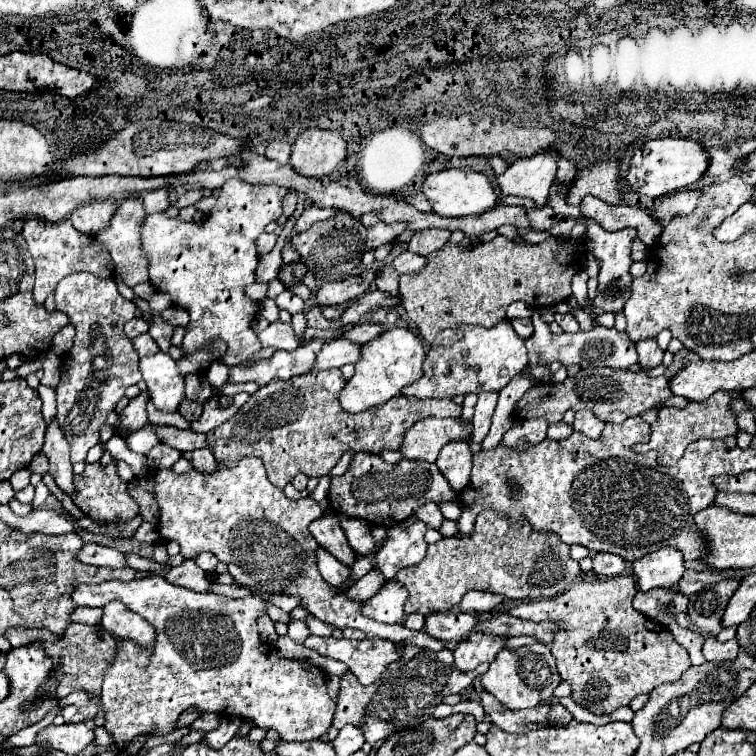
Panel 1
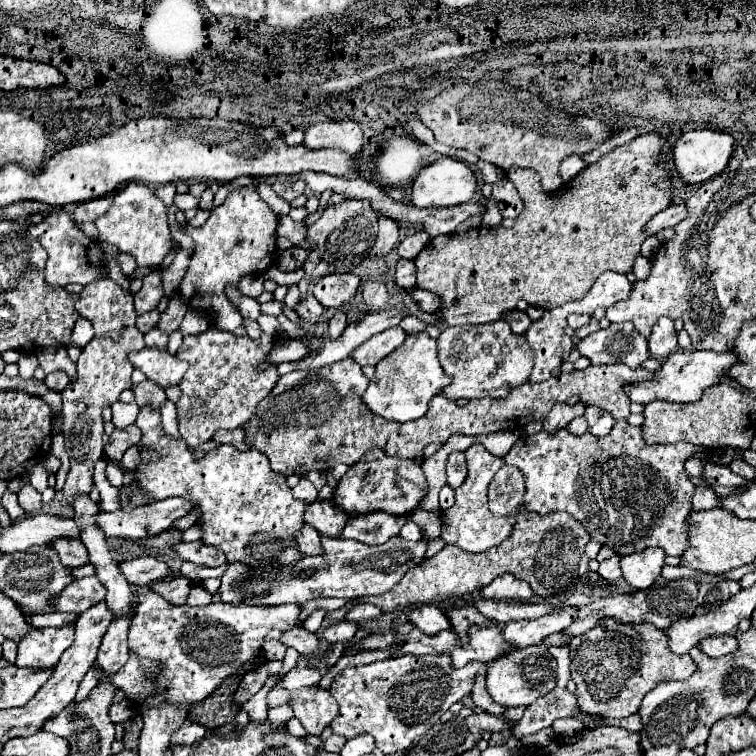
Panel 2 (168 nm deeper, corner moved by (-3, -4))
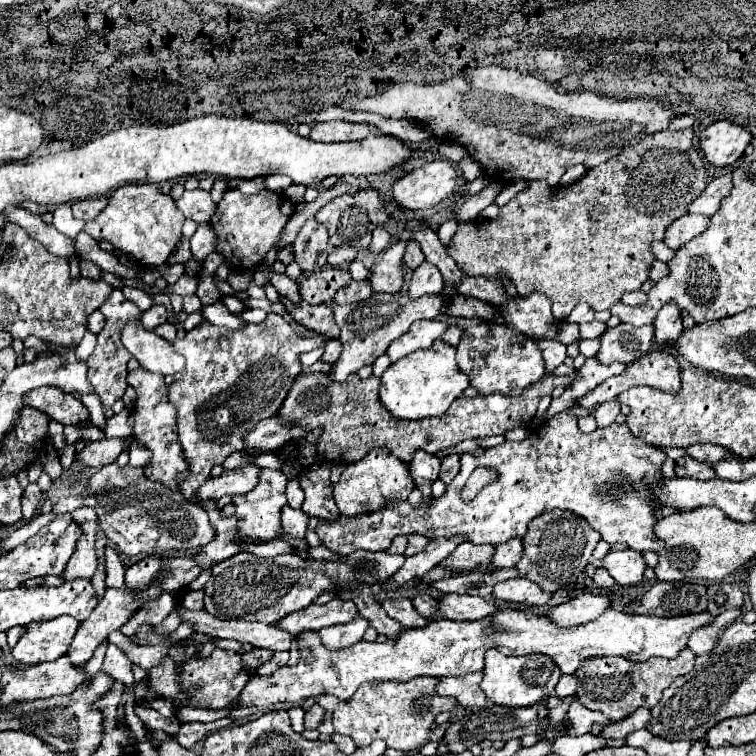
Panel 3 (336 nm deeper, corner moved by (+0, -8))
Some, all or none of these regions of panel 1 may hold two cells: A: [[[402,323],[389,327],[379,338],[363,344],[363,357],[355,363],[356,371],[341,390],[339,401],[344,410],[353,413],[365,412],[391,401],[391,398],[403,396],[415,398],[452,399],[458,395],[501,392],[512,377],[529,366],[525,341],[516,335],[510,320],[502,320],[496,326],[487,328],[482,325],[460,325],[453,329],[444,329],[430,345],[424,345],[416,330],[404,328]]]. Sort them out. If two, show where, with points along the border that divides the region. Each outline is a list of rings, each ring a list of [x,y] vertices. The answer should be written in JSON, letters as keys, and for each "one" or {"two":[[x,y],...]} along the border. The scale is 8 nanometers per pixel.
{"A":{"two":[[428,346],[422,363],[423,373],[418,379],[409,383],[402,390],[403,394]]}}

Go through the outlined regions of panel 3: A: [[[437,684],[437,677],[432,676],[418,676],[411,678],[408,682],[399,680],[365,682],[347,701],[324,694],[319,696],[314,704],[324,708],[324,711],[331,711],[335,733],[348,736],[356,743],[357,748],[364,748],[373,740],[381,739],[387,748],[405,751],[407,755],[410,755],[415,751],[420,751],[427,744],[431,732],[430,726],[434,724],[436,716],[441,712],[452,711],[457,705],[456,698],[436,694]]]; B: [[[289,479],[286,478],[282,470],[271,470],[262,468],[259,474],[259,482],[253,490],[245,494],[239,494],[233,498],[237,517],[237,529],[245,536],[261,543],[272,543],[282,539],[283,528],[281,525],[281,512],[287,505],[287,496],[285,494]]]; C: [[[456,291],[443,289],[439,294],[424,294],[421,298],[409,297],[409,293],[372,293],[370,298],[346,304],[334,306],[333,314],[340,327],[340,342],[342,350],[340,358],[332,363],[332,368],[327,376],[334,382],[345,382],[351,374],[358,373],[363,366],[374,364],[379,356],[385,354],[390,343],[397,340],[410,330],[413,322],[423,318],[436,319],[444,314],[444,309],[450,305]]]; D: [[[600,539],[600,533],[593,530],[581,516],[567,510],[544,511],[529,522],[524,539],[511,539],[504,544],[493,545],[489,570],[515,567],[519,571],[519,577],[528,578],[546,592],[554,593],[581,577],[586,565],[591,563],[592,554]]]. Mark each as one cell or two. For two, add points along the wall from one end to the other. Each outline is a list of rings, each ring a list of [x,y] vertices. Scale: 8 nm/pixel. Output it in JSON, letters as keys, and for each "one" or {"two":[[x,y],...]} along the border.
{"A":"one","B":"one","C":"one","D":{"two":[[523,539],[521,556],[515,563],[515,567]]}}

